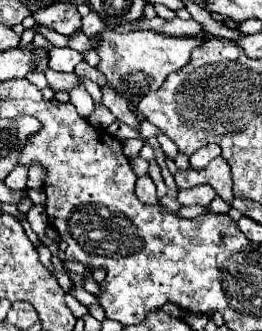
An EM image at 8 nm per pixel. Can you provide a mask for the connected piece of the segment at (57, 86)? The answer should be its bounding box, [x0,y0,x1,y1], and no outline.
[45,69,83,91]

